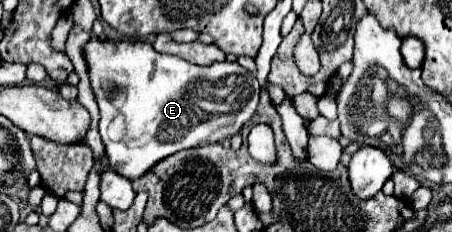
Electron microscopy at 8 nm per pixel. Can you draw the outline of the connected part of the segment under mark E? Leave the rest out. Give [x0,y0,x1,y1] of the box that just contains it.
[84,40,260,180]

